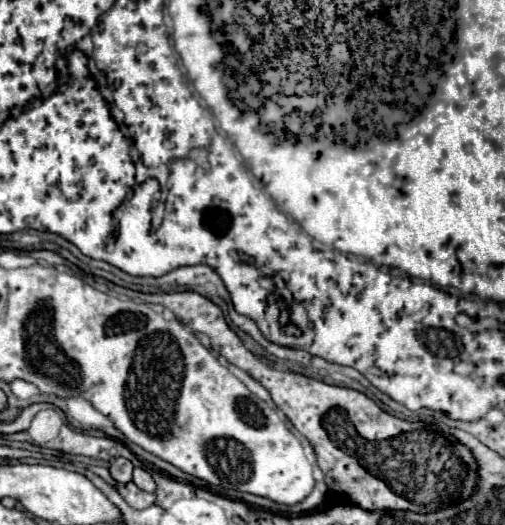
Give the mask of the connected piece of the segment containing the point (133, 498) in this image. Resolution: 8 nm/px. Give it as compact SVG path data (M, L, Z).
M127 483L125 485L125 491L127 491L125 501L133 509L145 509L145 507L149 507L155 501L155 495L153 493L143 493L135 483Z

